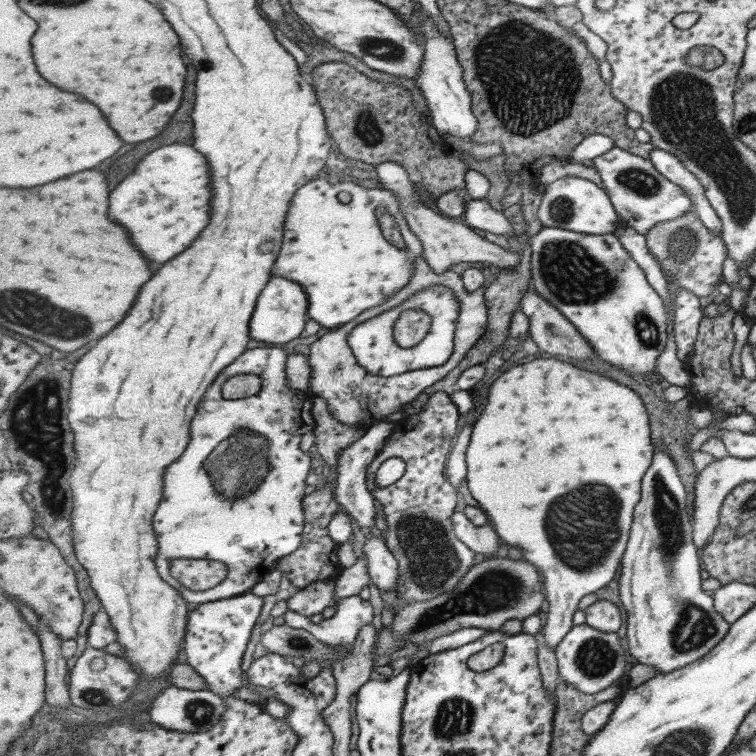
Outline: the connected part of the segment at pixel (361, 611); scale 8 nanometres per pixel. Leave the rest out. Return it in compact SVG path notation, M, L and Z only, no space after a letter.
M359 595L337 602L336 613L320 624L313 624L309 617L301 616L295 610L287 610L283 615L285 624L295 629L309 630L327 646L349 651L354 648L362 630L373 622L373 606Z

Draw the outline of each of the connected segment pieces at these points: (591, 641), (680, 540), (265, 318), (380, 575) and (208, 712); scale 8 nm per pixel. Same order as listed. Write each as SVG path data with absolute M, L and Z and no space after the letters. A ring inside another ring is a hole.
M589 624L574 625L571 633L556 648L562 681L585 694L597 694L617 684L627 674L627 654L619 634L595 629Z
M655 449L653 464L643 479L642 487L642 500L634 514L630 541L619 572L620 595L627 613L626 638L630 654L639 663L655 667L655 675L665 675L703 658L726 637L731 624L713 610L714 602L701 586L701 568L704 566L694 543L694 522L687 510L687 490L669 453Z
M273 273L266 289L258 298L258 306L250 322L250 335L261 342L287 344L287 342L299 338L301 332L305 330L308 319L307 310L309 310L309 300L307 300L303 286Z
M381 536L366 539L363 554L368 558L369 572L373 584L380 590L396 592L399 563L397 557L387 546L386 541Z
M172 684L153 700L149 715L154 723L167 730L199 732L211 730L221 722L227 707L226 699L213 691L182 689Z

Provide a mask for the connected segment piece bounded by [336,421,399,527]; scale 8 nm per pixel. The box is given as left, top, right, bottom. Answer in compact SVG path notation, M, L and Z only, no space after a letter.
M377 422L368 429L366 435L361 439L344 448L340 452L338 462L338 483L336 494L338 503L344 508L345 512L350 513L353 519L362 526L373 526L375 516L377 516L377 506L375 506L375 493L370 485L370 475L368 474L370 464L379 456L385 443L393 429L399 426L396 422Z

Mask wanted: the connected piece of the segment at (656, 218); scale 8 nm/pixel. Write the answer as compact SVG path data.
M615 145L609 153L595 158L592 164L620 214L619 228L629 226L645 236L658 222L673 220L697 210L697 206L694 205L695 199L691 199L691 195L687 195L685 189L681 189L666 175L661 174L650 159L631 154L630 151Z

